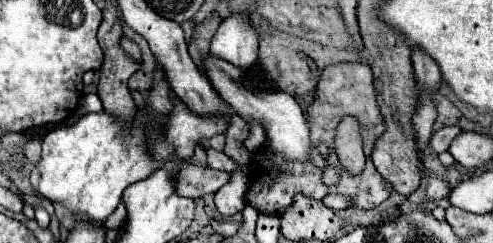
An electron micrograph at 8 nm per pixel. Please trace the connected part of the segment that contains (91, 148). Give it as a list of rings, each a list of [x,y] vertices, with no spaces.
[[[147,108],[137,110],[133,122],[121,122],[113,114],[101,110],[85,114],[69,128],[63,126],[51,130],[43,138],[43,156],[31,172],[35,192],[51,202],[67,206],[73,214],[81,214],[95,224],[103,224],[103,220],[113,214],[121,202],[123,190],[129,184],[147,178],[161,166],[151,158],[145,142],[145,112]]]

